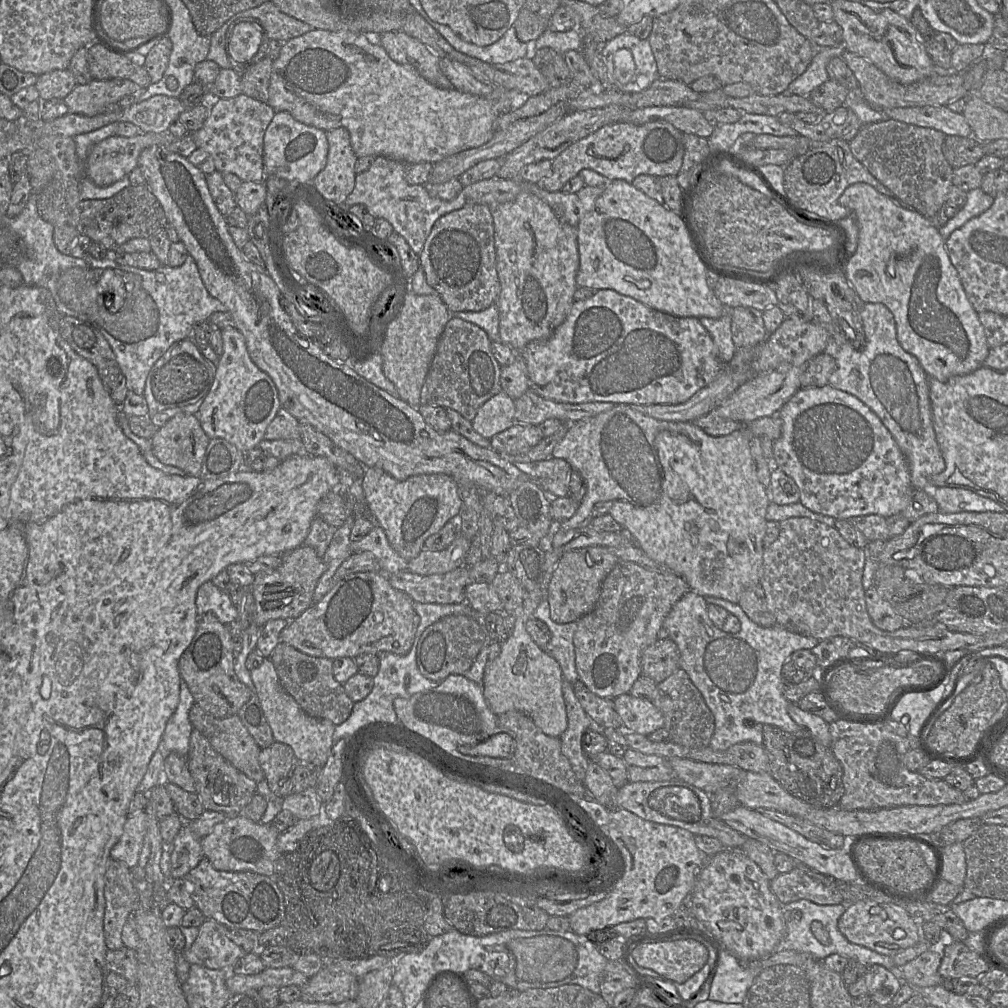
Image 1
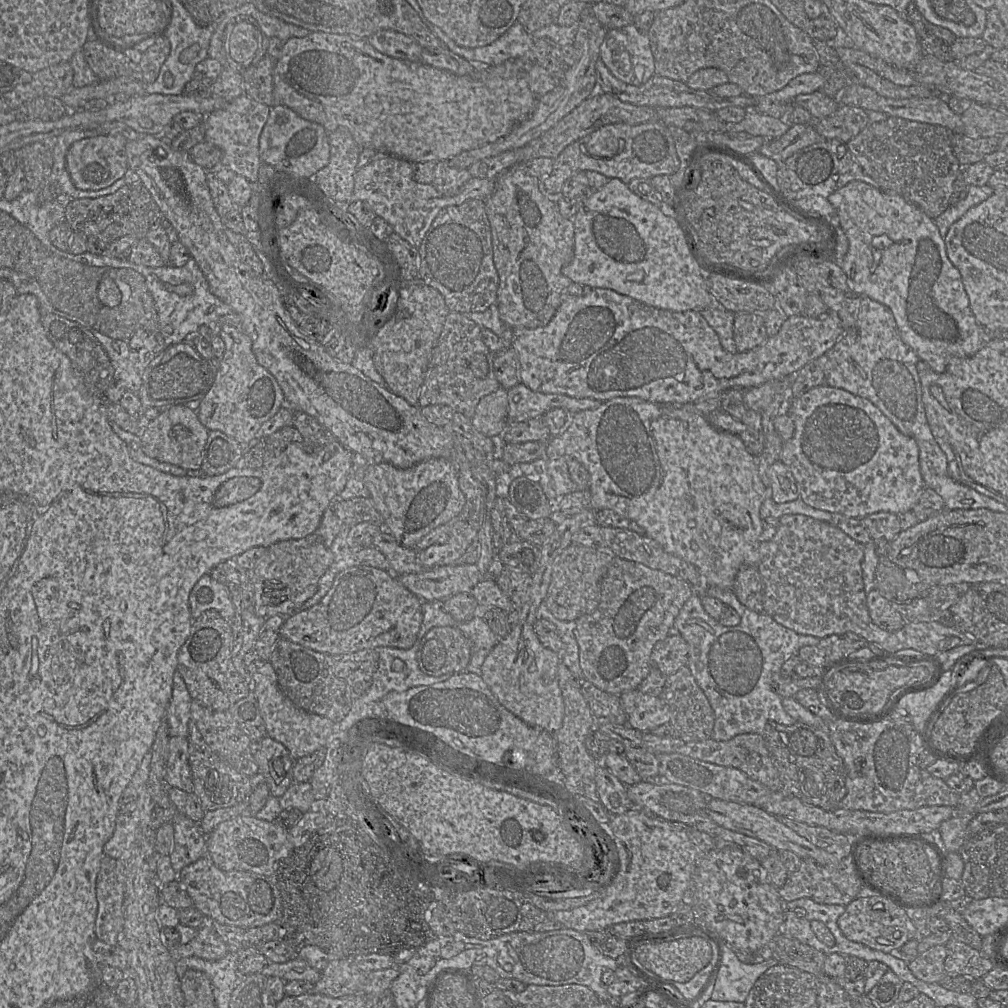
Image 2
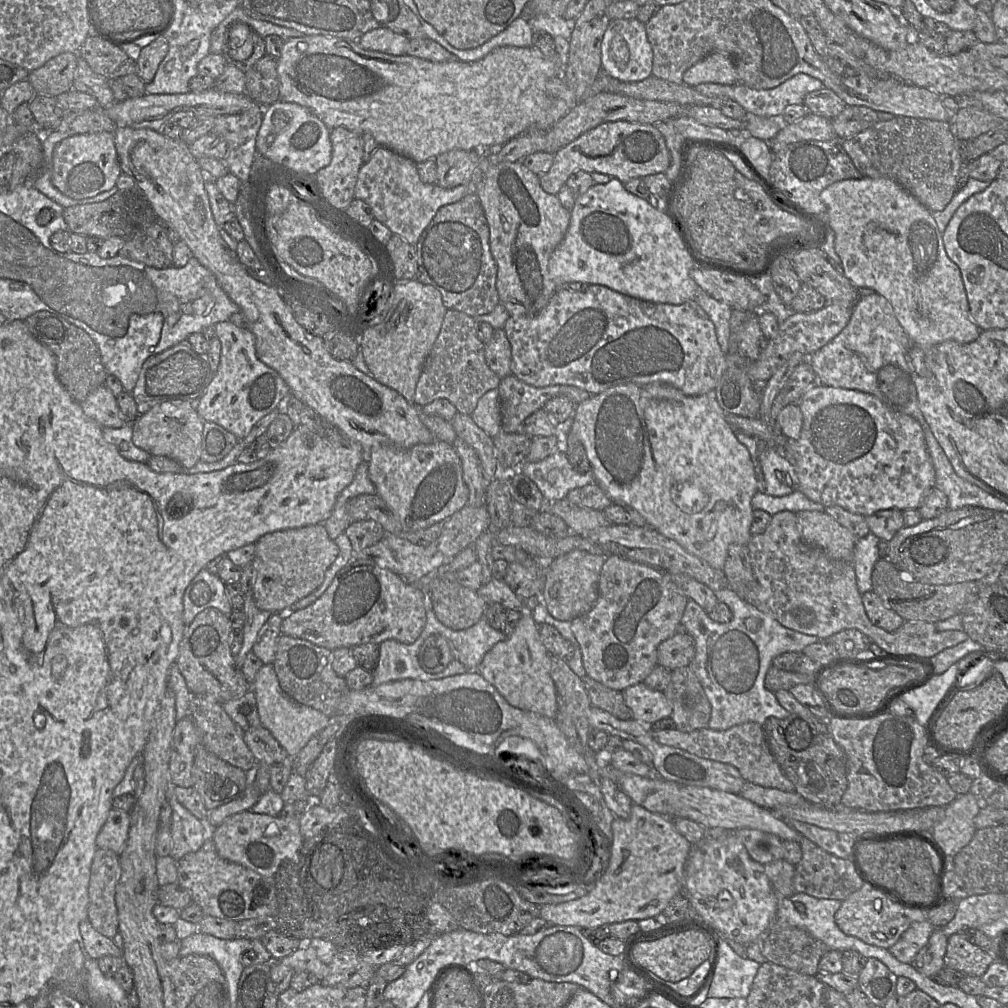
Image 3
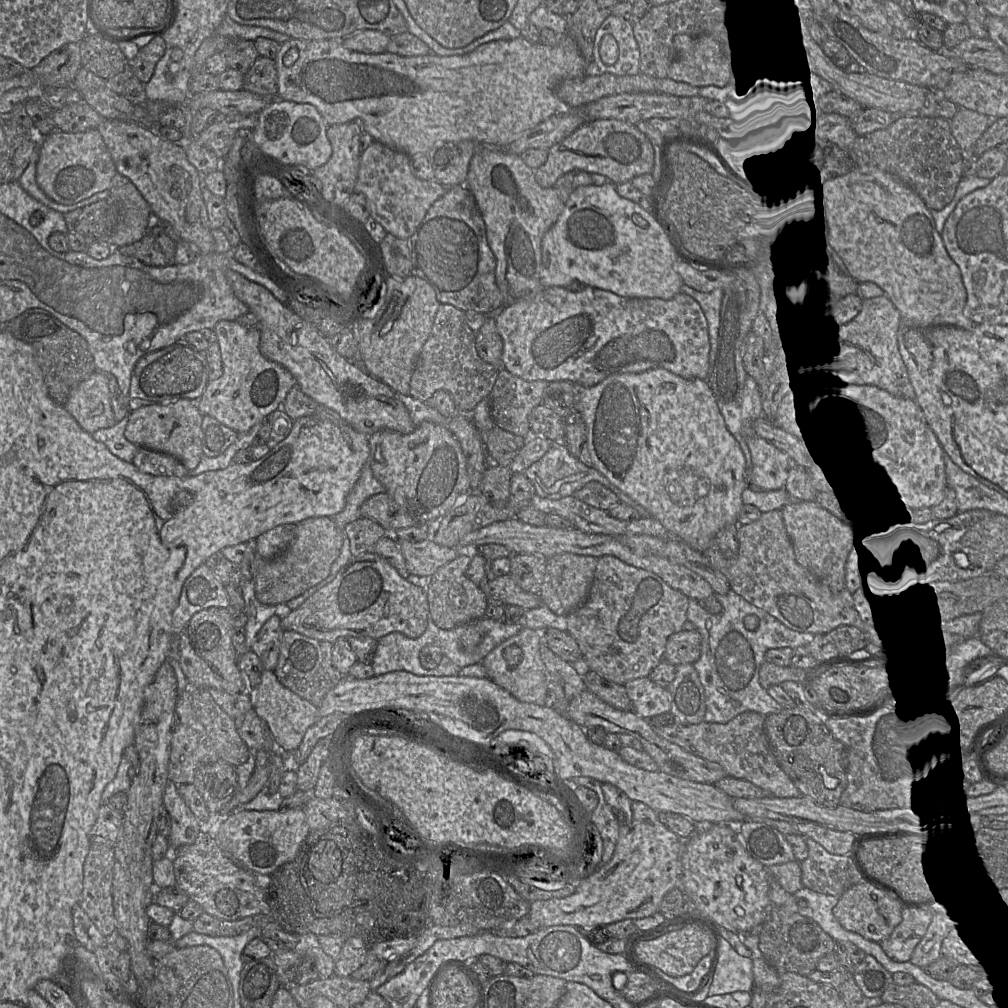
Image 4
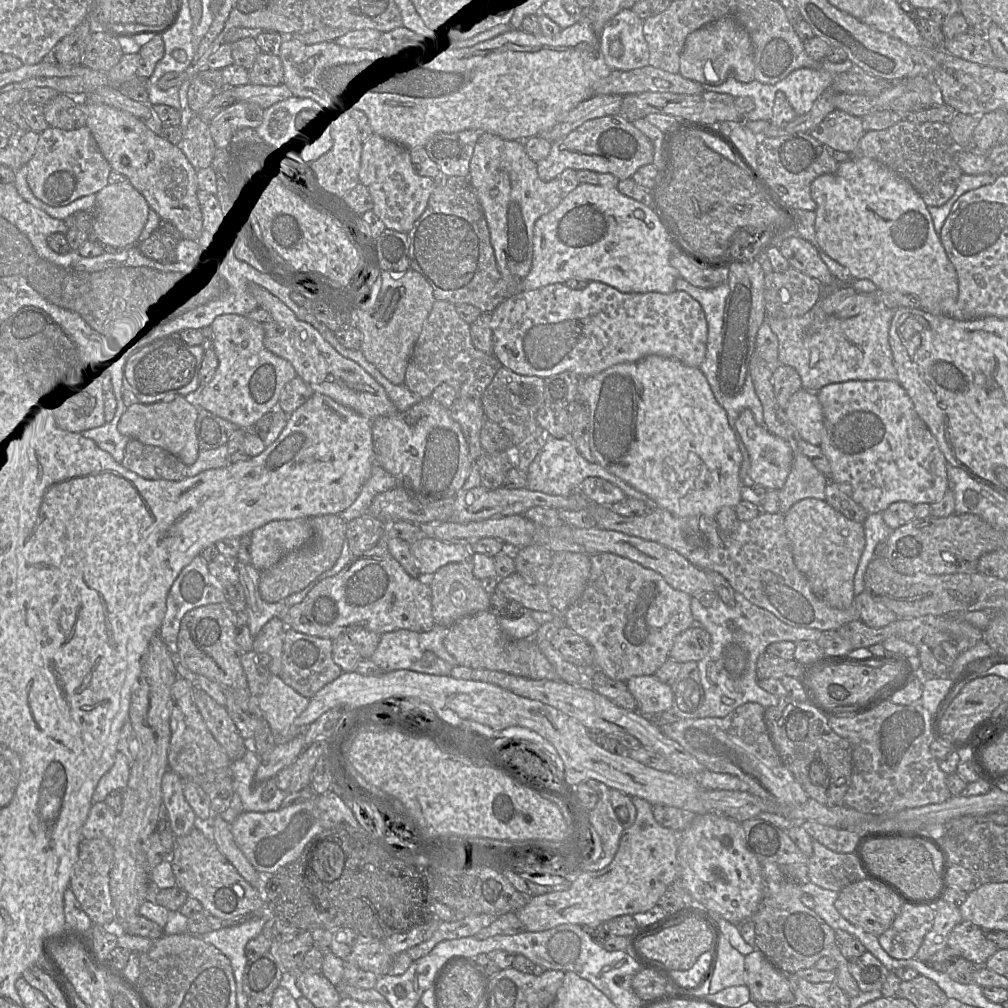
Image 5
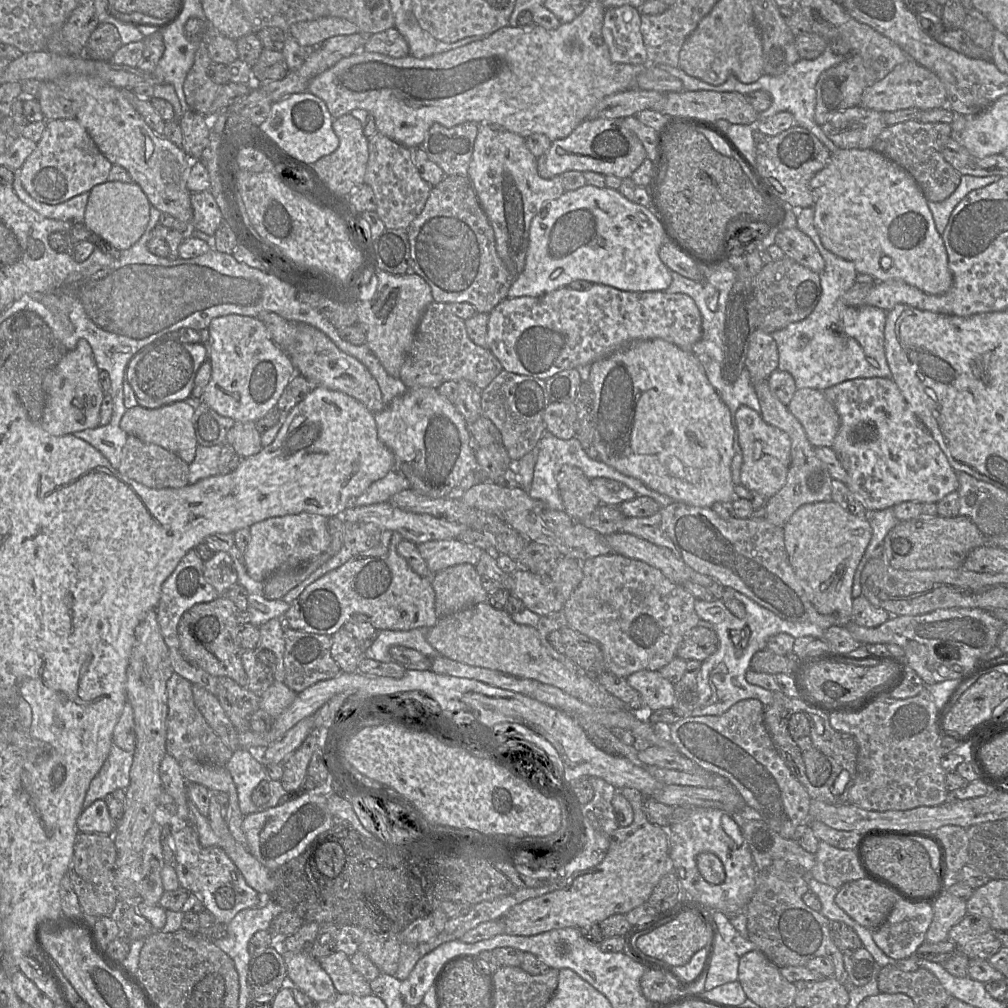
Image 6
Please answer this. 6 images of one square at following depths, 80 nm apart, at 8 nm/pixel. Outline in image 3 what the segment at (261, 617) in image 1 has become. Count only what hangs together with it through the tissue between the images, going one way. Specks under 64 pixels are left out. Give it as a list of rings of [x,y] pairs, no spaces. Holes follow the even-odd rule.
[[[323,523],[265,534],[255,544],[253,599],[258,609],[289,612],[289,607],[316,590],[339,554]]]

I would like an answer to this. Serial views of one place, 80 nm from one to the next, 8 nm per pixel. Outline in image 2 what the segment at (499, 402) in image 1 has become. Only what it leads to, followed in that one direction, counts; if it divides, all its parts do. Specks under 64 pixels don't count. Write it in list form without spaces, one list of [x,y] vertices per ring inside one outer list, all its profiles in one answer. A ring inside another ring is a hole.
[[[500,386],[482,397],[471,418],[474,427],[486,436],[498,439],[508,426],[507,390]]]

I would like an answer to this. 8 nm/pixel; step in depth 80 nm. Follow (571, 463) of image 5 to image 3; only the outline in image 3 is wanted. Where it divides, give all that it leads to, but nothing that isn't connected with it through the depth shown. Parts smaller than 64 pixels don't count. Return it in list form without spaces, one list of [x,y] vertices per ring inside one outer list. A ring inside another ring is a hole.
[[[560,448],[541,461],[523,461],[521,468],[522,473],[537,485],[547,502],[564,499],[573,489],[597,484],[591,471],[578,473]]]

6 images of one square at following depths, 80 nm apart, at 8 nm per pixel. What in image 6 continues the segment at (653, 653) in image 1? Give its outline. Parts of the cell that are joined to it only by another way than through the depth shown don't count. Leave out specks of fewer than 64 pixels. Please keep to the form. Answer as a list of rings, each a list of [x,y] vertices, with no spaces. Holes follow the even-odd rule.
[[[695,626],[687,631],[677,649],[676,657],[704,661],[719,647],[716,632],[711,628]]]

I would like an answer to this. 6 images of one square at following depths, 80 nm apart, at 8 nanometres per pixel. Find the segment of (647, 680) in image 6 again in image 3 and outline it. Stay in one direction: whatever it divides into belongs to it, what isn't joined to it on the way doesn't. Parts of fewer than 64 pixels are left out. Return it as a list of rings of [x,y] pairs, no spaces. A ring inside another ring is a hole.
[[[644,682],[631,685],[622,691],[626,705],[632,711],[632,719],[651,725],[672,717],[672,704],[663,691],[650,689]]]

